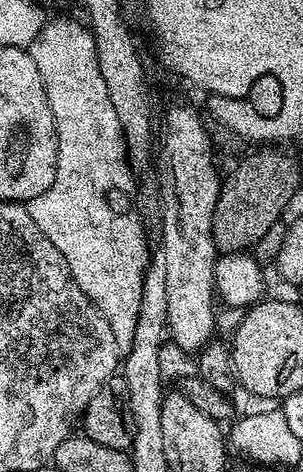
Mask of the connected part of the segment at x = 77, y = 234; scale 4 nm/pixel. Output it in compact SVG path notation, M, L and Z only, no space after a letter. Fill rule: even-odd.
M50 19L43 26L41 33L29 43L27 49L29 57L35 62L35 66L39 66L39 74L43 78L43 86L47 90L47 102L51 106L51 114L57 127L57 173L55 174L55 182L45 192L40 192L33 200L28 201L27 207L31 218L35 218L35 226L39 226L39 230L43 230L43 234L47 234L47 238L51 238L51 246L55 246L55 250L59 250L59 254L63 254L63 258L67 262L79 290L83 290L83 294L87 294L90 302L107 318L107 322L111 326L111 334L115 334L115 346L118 353L124 354L131 350L135 338L135 322L139 318L140 303L143 302L145 270L149 267L151 251L149 252L149 240L145 237L145 224L141 221L140 214L132 208L133 174L135 172L127 155L125 135L121 132L119 114L115 114L115 106L107 92L107 82L103 80L103 74L97 61L97 42L89 28L80 19L78 20Z

